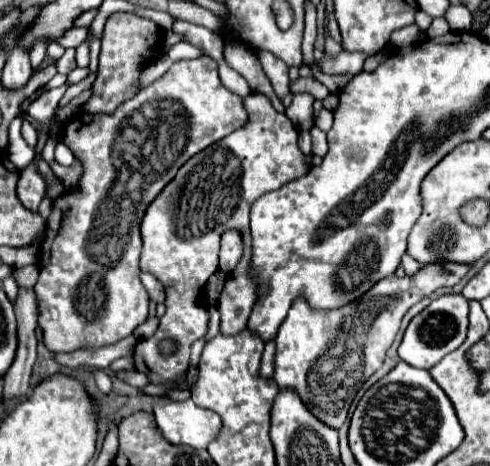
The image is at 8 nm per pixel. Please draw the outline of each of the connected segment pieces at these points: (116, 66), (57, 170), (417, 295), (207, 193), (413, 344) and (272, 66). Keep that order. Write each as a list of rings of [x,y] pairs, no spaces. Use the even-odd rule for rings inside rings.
[[[114,13],[108,17],[92,95],[82,105],[84,113],[112,113],[114,107],[132,99],[140,91],[140,75],[154,61],[154,53],[162,47],[164,31],[152,21],[134,13]]]
[[[78,159],[74,161],[72,167],[62,167],[62,165],[58,165],[58,163],[54,161],[54,163],[52,163],[52,171],[54,171],[54,175],[56,175],[58,179],[64,181],[66,191],[72,191],[72,193],[78,191],[78,181],[80,181],[82,171],[84,171],[84,167],[82,167],[82,163],[80,163]]]
[[[440,261],[420,267],[412,277],[400,279],[390,275],[378,281],[362,299],[348,303],[340,311],[310,311],[304,299],[296,299],[276,337],[272,379],[280,389],[296,391],[316,419],[332,429],[340,429],[360,389],[358,385],[382,367],[406,311],[436,289],[460,283],[468,269],[468,263]]]
[[[250,93],[244,103],[250,113],[250,123],[222,139],[222,143],[214,143],[214,147],[206,147],[206,151],[200,151],[194,159],[186,161],[178,169],[178,175],[148,205],[140,223],[144,243],[140,269],[152,271],[166,289],[166,313],[160,319],[158,331],[148,339],[138,341],[134,349],[136,369],[146,373],[152,383],[168,383],[184,377],[188,371],[190,345],[206,335],[208,309],[198,297],[208,277],[218,271],[220,237],[228,229],[240,231],[244,253],[234,271],[229,273],[220,295],[217,307],[221,314],[220,332],[236,335],[246,327],[256,301],[256,285],[248,275],[252,255],[248,229],[250,205],[260,195],[280,189],[284,183],[302,177],[310,169],[304,161],[304,153],[298,149],[298,129],[292,121],[284,113],[278,113],[264,95]],[[162,339],[178,341],[178,351],[164,357],[158,349]]]
[[[458,293],[442,295],[410,321],[404,339],[398,347],[398,355],[412,367],[432,369],[444,355],[452,353],[460,343],[464,343],[466,329],[468,329],[468,301]]]
[[[256,51],[266,77],[270,80],[276,95],[282,99],[290,93],[289,67],[270,51]]]

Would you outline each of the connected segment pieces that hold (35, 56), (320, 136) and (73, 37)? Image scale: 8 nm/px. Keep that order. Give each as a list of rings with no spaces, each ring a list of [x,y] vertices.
[[[38,39],[32,49],[30,49],[30,63],[32,63],[32,69],[38,71],[40,69],[40,63],[44,61],[46,57],[46,47],[48,47],[48,41],[46,39]]]
[[[314,126],[310,130],[312,138],[312,153],[320,157],[324,157],[328,152],[328,140],[327,134],[320,130],[317,126]]]
[[[74,27],[62,39],[58,39],[58,43],[62,47],[74,47],[76,49],[86,39],[86,35],[88,35],[88,29],[86,27]]]

